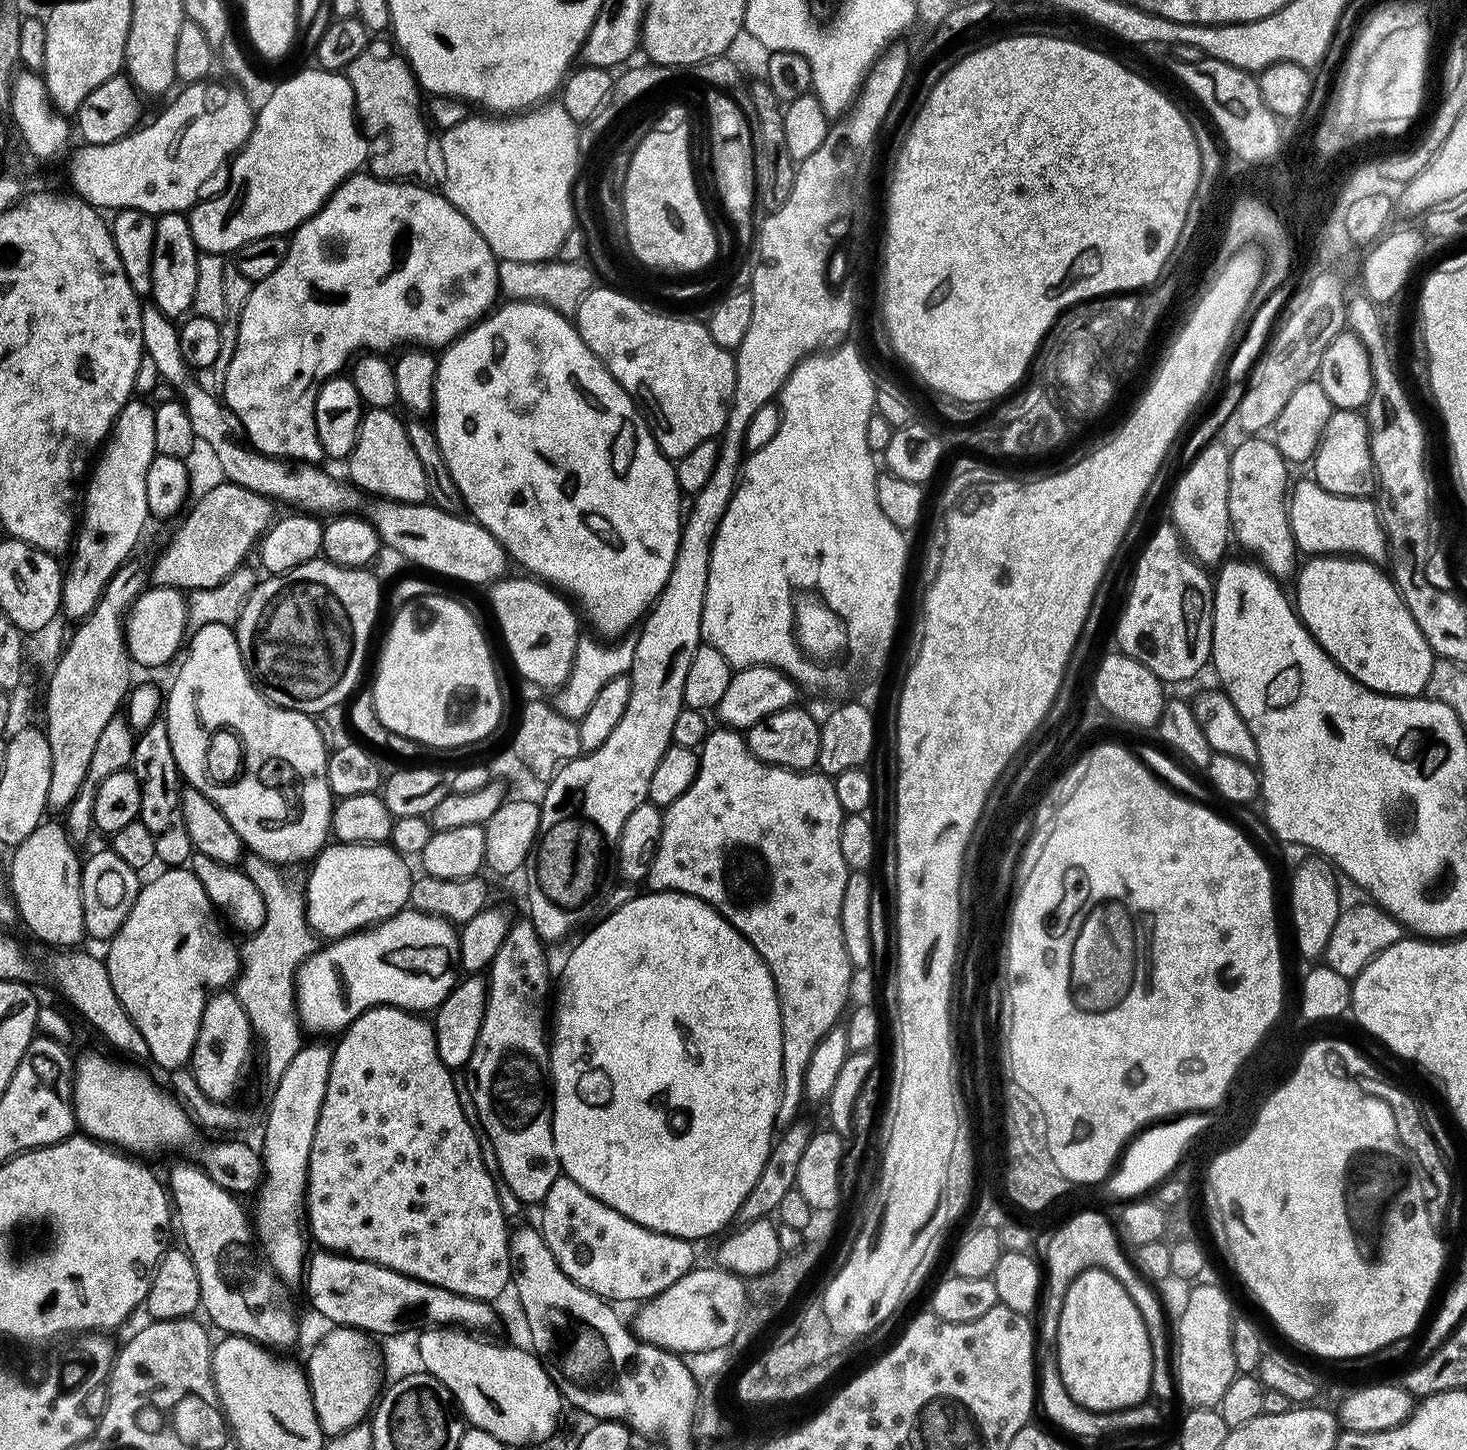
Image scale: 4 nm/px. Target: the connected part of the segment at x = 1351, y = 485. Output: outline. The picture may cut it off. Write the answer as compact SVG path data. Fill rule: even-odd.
M1333 411L1332 417L1320 439L1320 448L1316 451L1314 479L1322 490L1346 498L1368 498L1377 491L1376 467L1374 466L1374 449L1372 436L1368 433L1370 424L1359 411Z

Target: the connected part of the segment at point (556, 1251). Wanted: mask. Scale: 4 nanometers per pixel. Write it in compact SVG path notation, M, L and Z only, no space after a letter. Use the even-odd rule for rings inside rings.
M562 1178L554 1182L550 1194L543 1202L542 1211L544 1211L542 1235L558 1266L562 1266L564 1273L579 1288L590 1290L606 1301L653 1300L655 1296L662 1295L666 1290L670 1290L670 1286L689 1276L697 1267L697 1245L693 1241L679 1240L677 1236L663 1236L660 1232L651 1232L648 1228L643 1228L630 1218L618 1214L618 1210L598 1202L598 1198L586 1194L582 1186L578 1186L570 1179Z

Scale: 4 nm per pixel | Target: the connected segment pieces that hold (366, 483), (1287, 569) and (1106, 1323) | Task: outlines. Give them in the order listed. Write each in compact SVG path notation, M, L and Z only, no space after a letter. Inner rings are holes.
M372 410L360 423L360 435L356 438L356 449L352 451L352 480L361 493L399 504L427 505L429 503L429 478L423 464L418 460L407 436L405 423L392 410Z
M1244 438L1237 448L1234 448L1232 452L1232 469L1230 470L1230 518L1232 519L1232 531L1235 539L1240 539L1240 544L1248 552L1253 552L1255 559L1259 561L1263 567L1267 568L1273 576L1277 578L1285 578L1284 576L1291 577L1293 573L1297 571L1298 563L1296 564L1296 556L1298 557L1298 549L1296 547L1296 538L1292 533L1292 523L1288 517L1288 505L1290 503L1290 483L1288 484L1288 471L1290 471L1290 465L1287 460L1284 459L1284 455L1276 449L1275 443L1268 438Z
M1094 1268L1070 1286L1056 1343L1060 1382L1087 1412L1128 1412L1153 1395L1154 1357L1146 1317L1109 1272Z

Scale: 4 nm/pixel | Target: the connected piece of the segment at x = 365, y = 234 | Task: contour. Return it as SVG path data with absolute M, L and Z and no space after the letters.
M371 174L351 176L343 186L328 199L324 209L315 218L308 220L296 229L288 245L288 253L278 270L270 278L257 283L251 289L249 300L242 310L240 333L237 336L237 352L230 364L227 376L223 377L224 394L222 400L234 417L235 423L244 427L252 448L261 456L271 456L280 461L303 462L305 465L319 465L322 460L316 438L316 403L322 386L333 378L339 377L344 367L357 354L388 354L391 348L403 349L415 346L420 350L443 350L449 344L460 339L465 332L475 328L497 307L501 299L500 266L498 257L492 253L486 238L478 234L476 227L448 201L448 197L439 191L431 192L428 188L419 188L416 182L389 182L377 180Z

